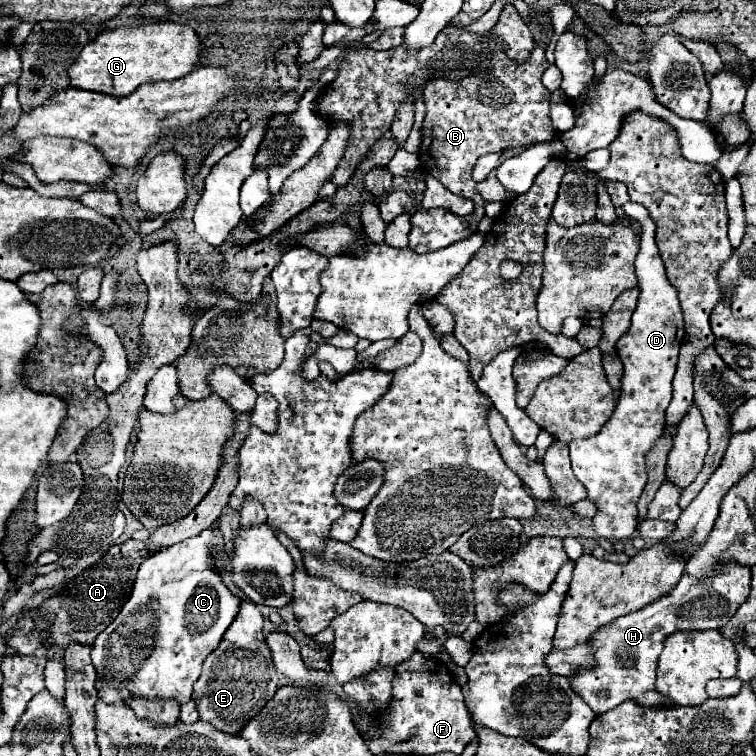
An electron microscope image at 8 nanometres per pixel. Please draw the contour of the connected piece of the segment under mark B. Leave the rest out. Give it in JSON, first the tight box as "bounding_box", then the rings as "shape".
{"bounding_box":[419,35,555,241],"shape":[[[497,35],[487,43],[489,55],[481,57],[473,75],[459,81],[431,79],[425,85],[425,119],[423,141],[419,149],[421,167],[427,169],[445,189],[475,203],[475,211],[467,217],[455,217],[455,241],[477,231],[477,223],[485,217],[485,201],[475,189],[471,169],[481,155],[509,148],[546,142],[555,137],[549,116],[551,93],[543,87],[541,75],[549,67],[545,59],[545,43],[537,43],[527,61],[515,63],[503,51],[503,39]]]}

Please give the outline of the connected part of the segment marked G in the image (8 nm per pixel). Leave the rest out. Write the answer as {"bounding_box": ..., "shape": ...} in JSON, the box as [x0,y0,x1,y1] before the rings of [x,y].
{"bounding_box":[67,23,201,97],"shape":[[[151,23],[151,25],[117,25],[101,31],[79,53],[77,61],[67,69],[71,87],[127,97],[143,83],[173,81],[197,69],[201,39],[189,25]]]}

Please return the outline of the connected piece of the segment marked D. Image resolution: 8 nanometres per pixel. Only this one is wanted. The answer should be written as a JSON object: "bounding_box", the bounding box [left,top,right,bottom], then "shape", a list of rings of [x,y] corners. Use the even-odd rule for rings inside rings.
{"bounding_box":[571,201,683,539],"shape":[[[627,201],[623,205],[625,215],[635,219],[643,233],[641,233],[641,253],[637,253],[635,259],[635,275],[637,275],[637,287],[639,287],[639,301],[637,309],[633,311],[633,321],[629,331],[617,341],[615,351],[623,363],[623,377],[621,377],[621,395],[615,405],[615,411],[611,419],[603,425],[599,435],[589,439],[575,439],[571,443],[571,465],[575,477],[585,485],[589,499],[599,505],[599,513],[593,517],[593,529],[601,537],[615,537],[625,539],[631,537],[637,523],[637,501],[643,493],[643,487],[647,485],[647,473],[645,473],[645,453],[655,445],[655,439],[659,439],[659,431],[665,429],[665,409],[671,399],[671,381],[675,375],[675,361],[679,357],[679,347],[683,343],[683,319],[681,319],[681,307],[677,299],[677,289],[669,283],[665,275],[665,267],[659,255],[659,249],[655,245],[655,223],[645,207],[639,207],[637,203]]]}

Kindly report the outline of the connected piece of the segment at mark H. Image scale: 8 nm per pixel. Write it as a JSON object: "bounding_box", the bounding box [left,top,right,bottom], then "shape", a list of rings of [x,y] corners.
{"bounding_box":[567,563,751,715],"shape":[[[725,563],[711,579],[699,579],[683,573],[675,589],[647,607],[623,615],[607,625],[601,625],[587,643],[595,657],[593,669],[587,667],[567,677],[571,689],[583,697],[583,701],[599,715],[625,701],[633,701],[641,707],[675,707],[671,699],[655,689],[655,661],[663,649],[667,635],[675,631],[705,631],[721,629],[727,619],[735,615],[743,599],[751,589],[751,571],[739,563]]]}

